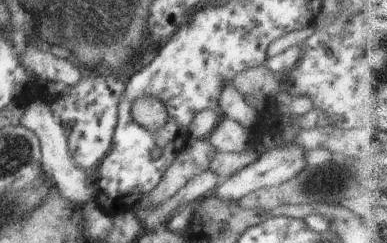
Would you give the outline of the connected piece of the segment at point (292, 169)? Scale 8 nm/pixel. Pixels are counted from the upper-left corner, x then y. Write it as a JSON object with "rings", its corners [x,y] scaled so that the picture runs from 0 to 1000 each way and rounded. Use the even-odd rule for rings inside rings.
{"rings":[[[749,584],[749,597],[729,597],[729,605],[718,597],[713,613],[693,613],[693,630],[674,630],[661,663],[651,663],[646,679],[620,695],[610,720],[568,741],[548,802],[574,827],[615,831],[625,811],[672,774],[718,765],[734,745],[749,745],[760,720],[770,720],[775,704],[791,695],[788,621],[760,584]]]}

